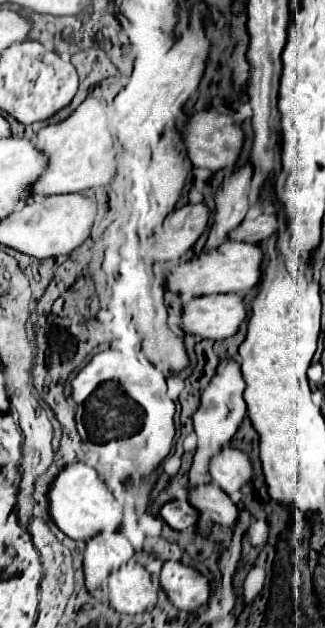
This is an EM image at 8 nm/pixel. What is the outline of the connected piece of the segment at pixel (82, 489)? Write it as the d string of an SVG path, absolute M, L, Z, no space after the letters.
M78 463L68 465L52 483L48 499L54 523L74 541L88 541L92 539L92 535L118 531L122 527L124 503L114 497L114 493L106 487L104 479L100 479L94 467L78 467Z

